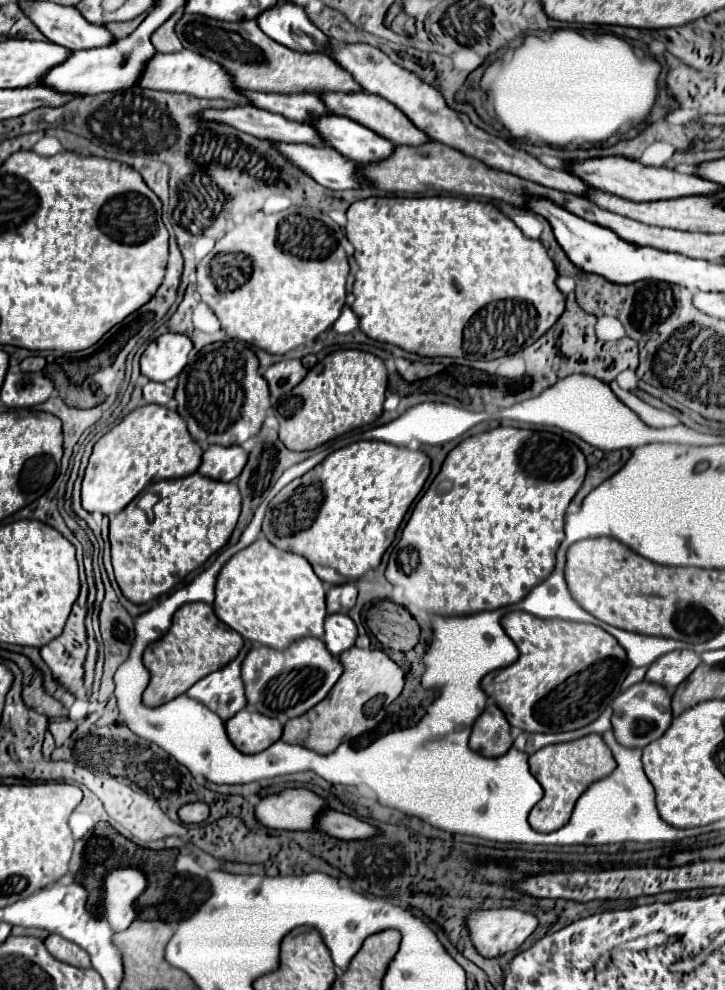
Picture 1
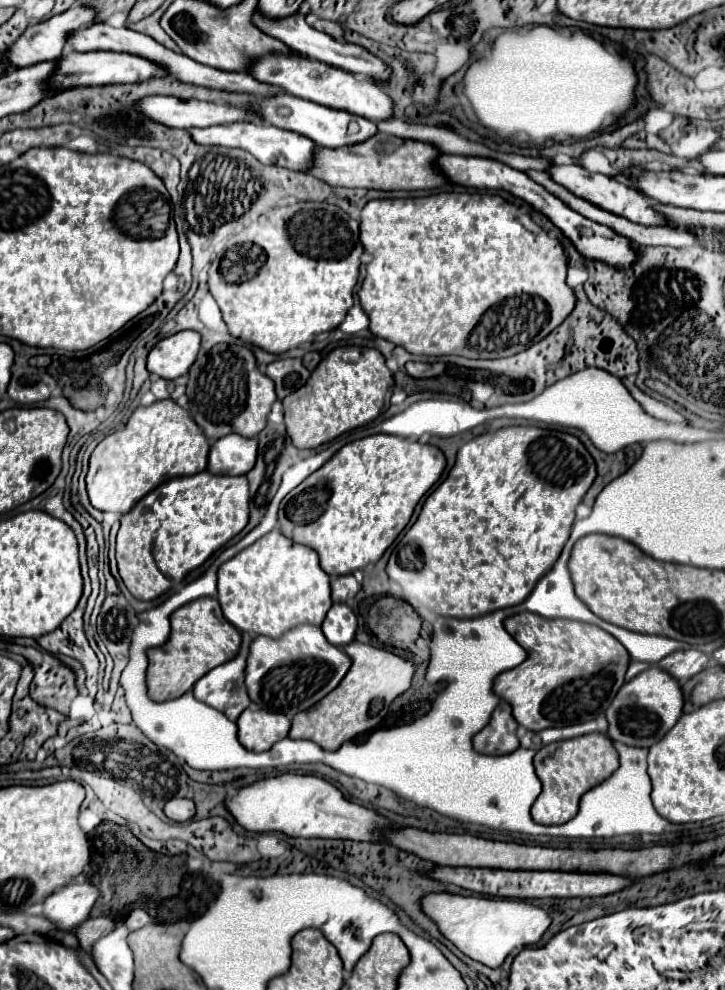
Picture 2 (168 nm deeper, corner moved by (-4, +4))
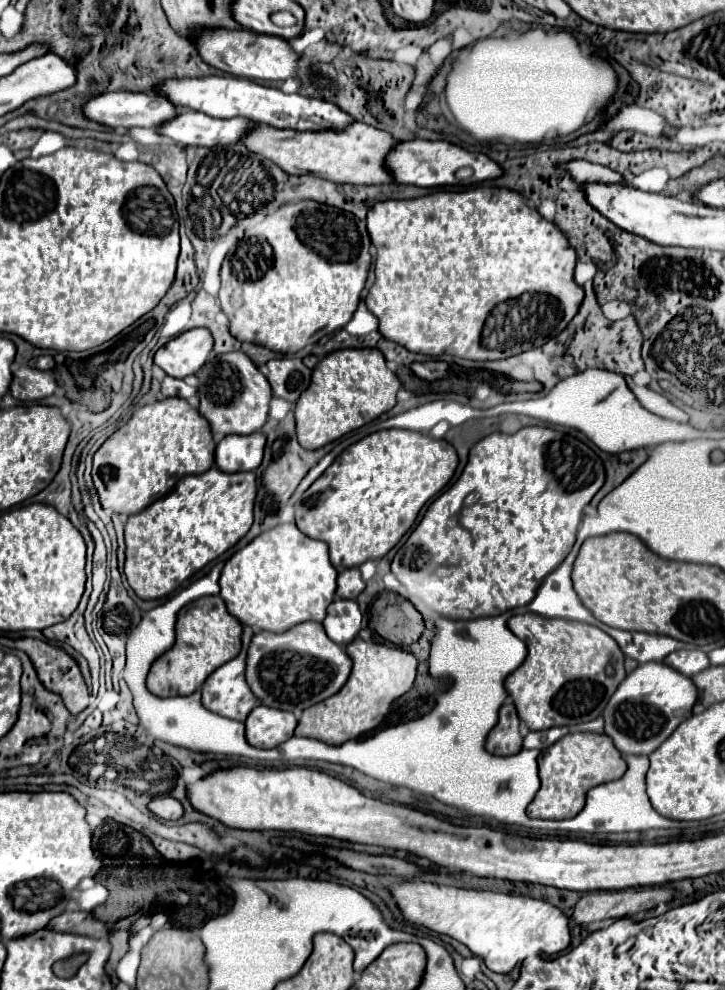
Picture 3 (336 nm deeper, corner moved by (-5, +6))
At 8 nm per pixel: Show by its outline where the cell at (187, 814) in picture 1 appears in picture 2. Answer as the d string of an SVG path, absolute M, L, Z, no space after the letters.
M170 799L166 805L164 805L164 815L172 821L180 821L180 815L194 815L196 813L196 807L194 807L194 801L190 799Z

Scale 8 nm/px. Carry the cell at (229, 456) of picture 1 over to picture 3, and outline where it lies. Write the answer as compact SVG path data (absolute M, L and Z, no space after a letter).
M263 433L227 435L215 449L215 465L225 473L255 471L261 465L263 447Z

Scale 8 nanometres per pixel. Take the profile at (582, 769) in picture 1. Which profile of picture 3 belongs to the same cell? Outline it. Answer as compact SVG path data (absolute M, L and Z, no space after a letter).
M571 733L539 753L539 777L541 789L527 807L527 815L533 819L567 819L575 817L583 805L585 795L595 785L619 779L627 763L613 747L605 733Z

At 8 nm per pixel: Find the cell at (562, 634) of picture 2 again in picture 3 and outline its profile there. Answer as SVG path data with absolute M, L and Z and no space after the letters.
M523 613L509 619L509 629L513 633L529 633L527 659L505 679L505 689L517 707L519 719L531 731L555 725L577 725L599 717L625 679L623 651L619 651L615 639L595 625Z

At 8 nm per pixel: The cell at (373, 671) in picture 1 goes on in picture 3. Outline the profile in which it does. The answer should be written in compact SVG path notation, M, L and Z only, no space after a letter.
M357 637L347 645L347 655L353 661L351 679L347 679L343 691L303 711L295 729L297 737L311 737L329 745L343 745L349 739L357 739L359 735L373 731L381 721L377 717L385 717L391 703L413 687L417 675L417 659L403 649L363 641Z

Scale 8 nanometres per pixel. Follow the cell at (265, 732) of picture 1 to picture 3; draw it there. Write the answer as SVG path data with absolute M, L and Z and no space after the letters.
M259 705L245 721L247 743L259 749L273 749L275 745L293 737L297 719L291 711L279 711Z

